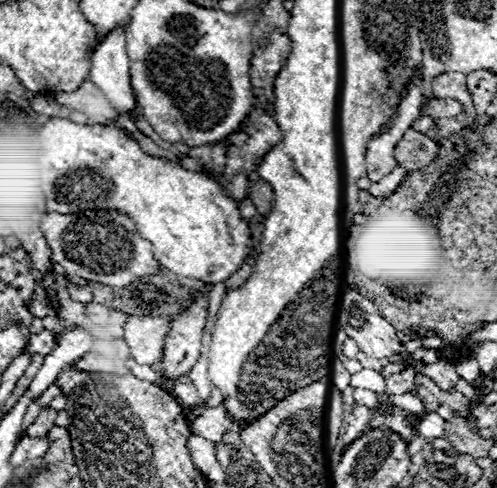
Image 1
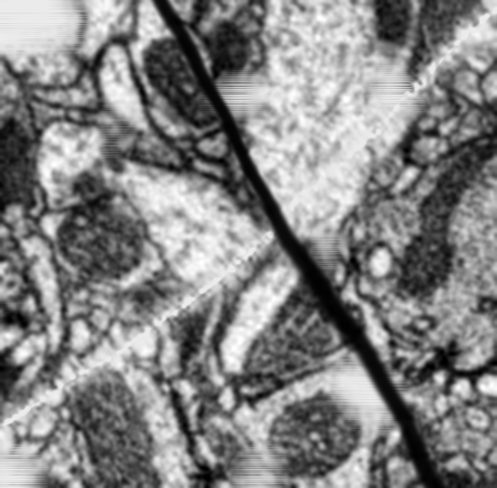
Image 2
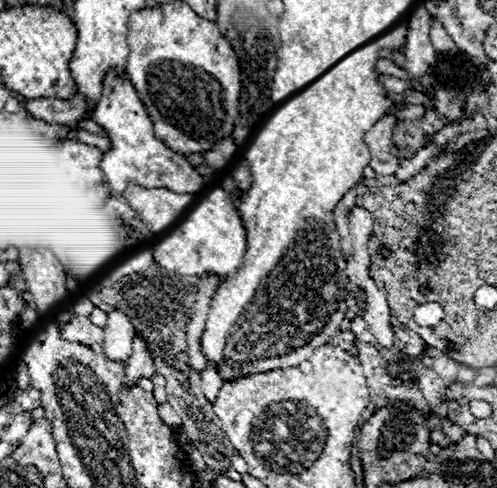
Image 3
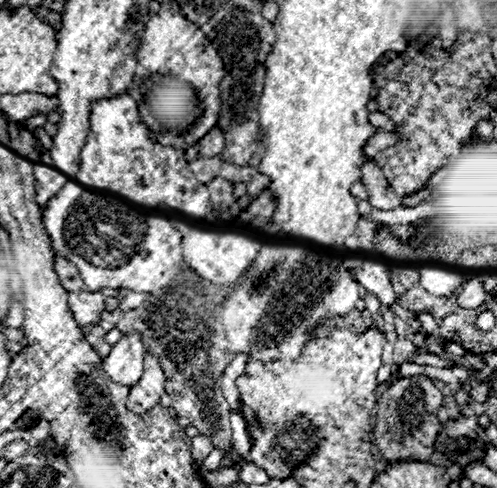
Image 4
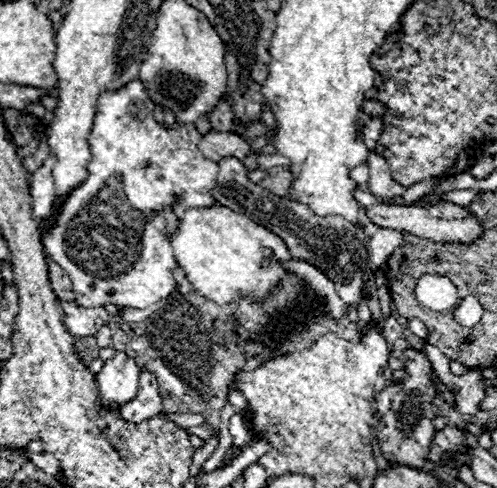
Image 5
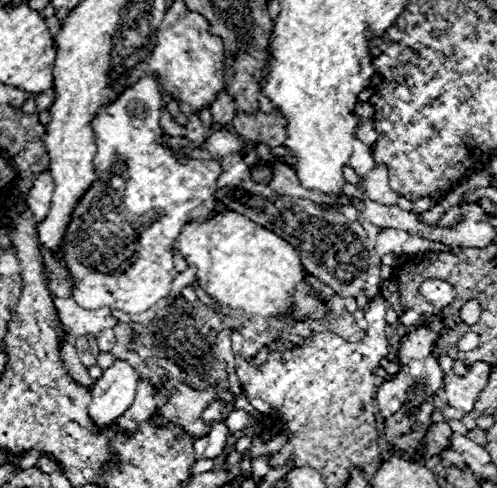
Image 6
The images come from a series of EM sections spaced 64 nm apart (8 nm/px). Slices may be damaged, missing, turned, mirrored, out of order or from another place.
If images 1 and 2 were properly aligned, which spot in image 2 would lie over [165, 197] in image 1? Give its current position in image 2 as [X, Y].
[163, 195]

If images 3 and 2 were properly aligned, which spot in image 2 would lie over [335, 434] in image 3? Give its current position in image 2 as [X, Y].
[364, 430]

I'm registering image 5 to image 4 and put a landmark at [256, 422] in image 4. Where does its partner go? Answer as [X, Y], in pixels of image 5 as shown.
[254, 429]

